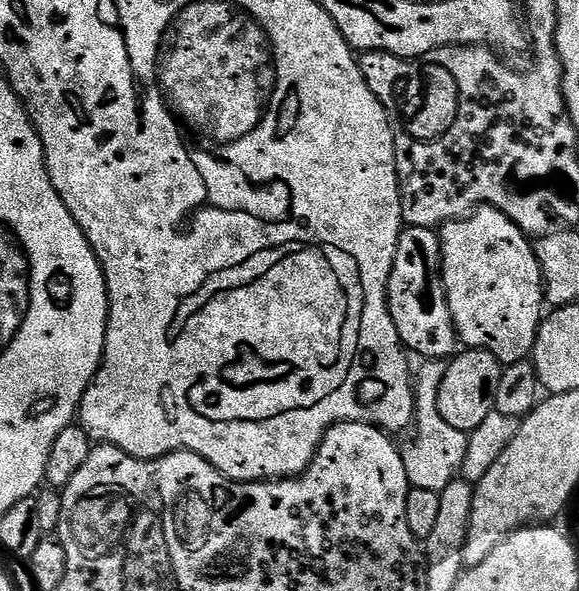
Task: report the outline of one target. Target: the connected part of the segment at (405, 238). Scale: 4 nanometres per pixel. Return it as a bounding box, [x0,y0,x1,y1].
[389,226,458,360]

